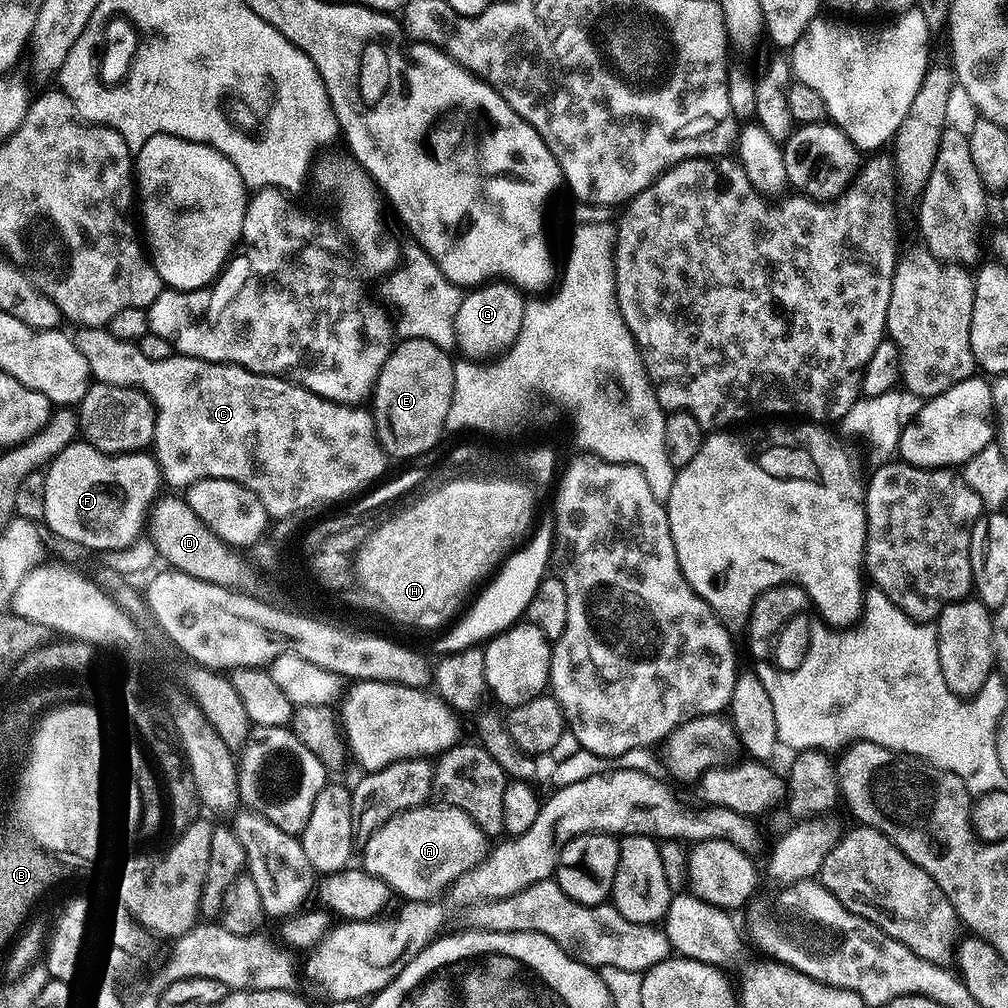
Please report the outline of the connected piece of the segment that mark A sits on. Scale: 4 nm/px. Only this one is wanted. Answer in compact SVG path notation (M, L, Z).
M432 802L427 806L399 812L378 830L374 830L372 837L363 841L362 847L364 847L364 861L362 861L364 871L386 882L397 897L404 896L402 898L405 901L435 901L440 896L438 895L440 891L443 893L448 890L460 875L466 874L489 855L490 840L462 810L447 807L440 802Z

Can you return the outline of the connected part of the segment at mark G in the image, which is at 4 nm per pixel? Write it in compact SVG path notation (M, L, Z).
M485 282L465 291L458 318L454 318L456 348L468 358L490 358L502 353L518 338L518 330L522 330L525 303L525 293L509 282Z

